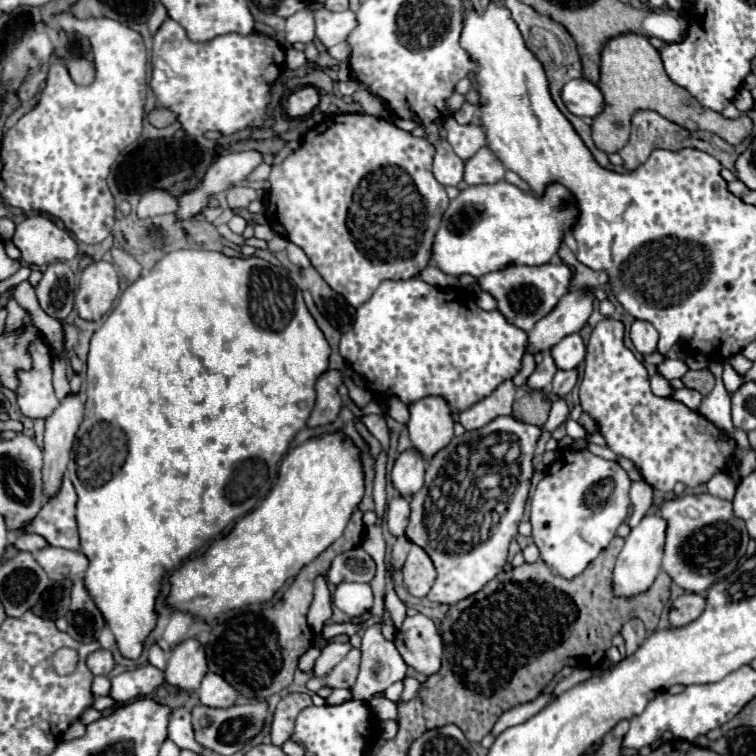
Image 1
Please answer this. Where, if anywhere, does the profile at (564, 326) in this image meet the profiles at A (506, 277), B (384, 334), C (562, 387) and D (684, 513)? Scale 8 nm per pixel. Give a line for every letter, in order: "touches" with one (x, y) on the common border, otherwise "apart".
A: touches (549, 312)
B: touches (527, 341)
C: apart
D: apart

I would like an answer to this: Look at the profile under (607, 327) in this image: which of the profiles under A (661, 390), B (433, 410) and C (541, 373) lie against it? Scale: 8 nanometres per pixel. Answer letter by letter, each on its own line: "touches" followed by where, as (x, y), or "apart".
A: touches (654, 393)
B: apart
C: apart

